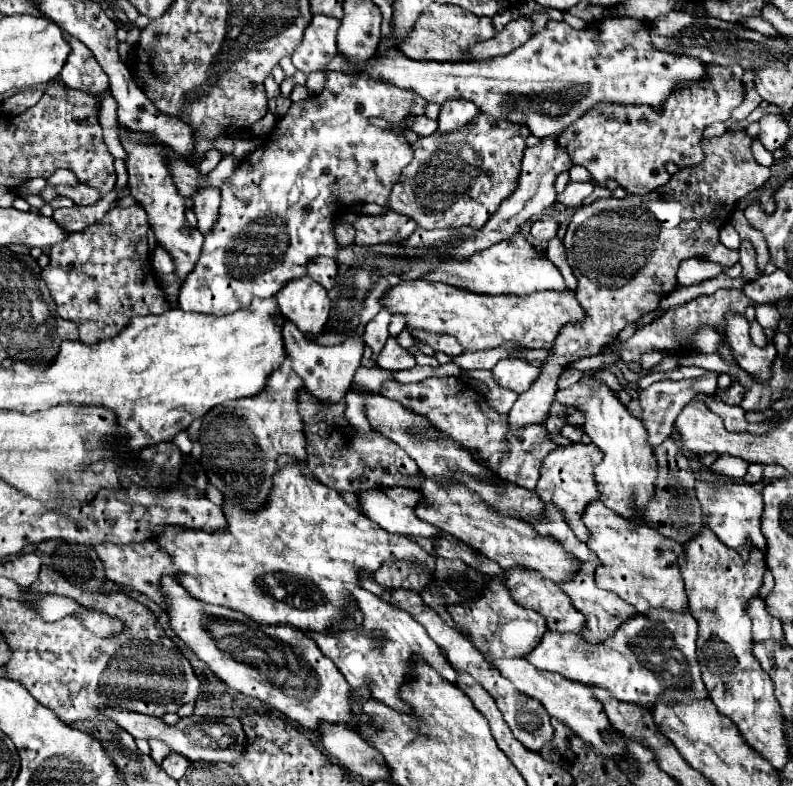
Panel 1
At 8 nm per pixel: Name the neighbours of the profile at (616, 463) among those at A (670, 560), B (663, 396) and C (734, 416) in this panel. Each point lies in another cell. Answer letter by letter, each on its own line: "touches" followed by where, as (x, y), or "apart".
A: touches (612, 510)
B: touches (646, 434)
C: apart

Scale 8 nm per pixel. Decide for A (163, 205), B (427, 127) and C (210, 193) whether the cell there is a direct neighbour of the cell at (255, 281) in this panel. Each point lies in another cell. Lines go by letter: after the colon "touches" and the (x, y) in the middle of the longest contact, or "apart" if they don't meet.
A: touches (197, 260)
B: touches (412, 115)
C: touches (218, 213)

